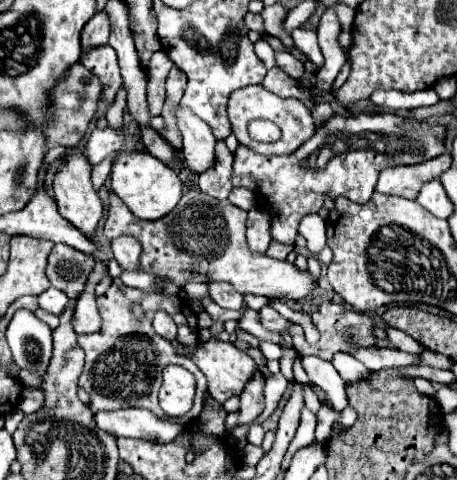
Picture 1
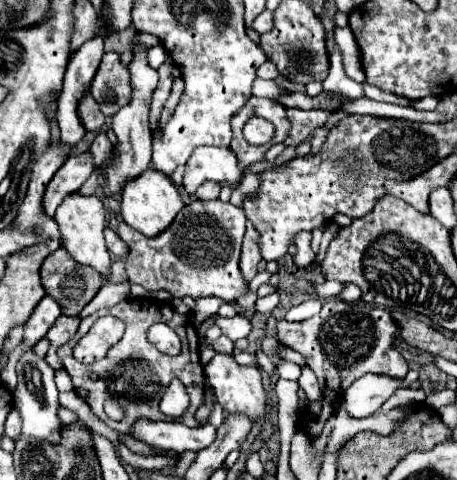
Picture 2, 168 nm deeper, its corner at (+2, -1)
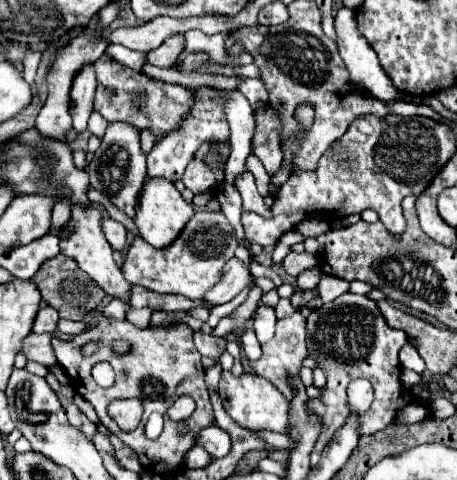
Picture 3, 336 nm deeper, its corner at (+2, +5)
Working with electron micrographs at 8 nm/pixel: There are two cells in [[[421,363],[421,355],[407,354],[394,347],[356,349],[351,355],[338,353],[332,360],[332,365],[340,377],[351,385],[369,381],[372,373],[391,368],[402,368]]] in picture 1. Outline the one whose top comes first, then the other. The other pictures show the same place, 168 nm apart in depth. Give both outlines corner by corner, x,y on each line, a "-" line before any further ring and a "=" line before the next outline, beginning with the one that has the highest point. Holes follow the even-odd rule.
377,345
372,348
356,349
352,354
374,372
391,368
400,369
421,363
421,355
407,354
394,347
381,348
=
335,354
332,365
336,368
336,371
338,371
338,374
340,374
344,382
351,385
369,381
372,373
374,373
374,371
369,370
362,361
357,360
353,354

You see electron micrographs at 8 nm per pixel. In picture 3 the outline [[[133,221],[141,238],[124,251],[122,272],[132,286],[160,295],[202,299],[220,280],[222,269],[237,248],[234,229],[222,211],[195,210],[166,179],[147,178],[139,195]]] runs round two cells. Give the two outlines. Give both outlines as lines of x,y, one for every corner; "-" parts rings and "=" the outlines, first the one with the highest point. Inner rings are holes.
147,178
139,195
133,221
144,241
151,247
163,249
178,239
179,234
186,227
187,221
190,221
195,212
195,207
184,200
180,191
170,181
161,178
=
197,210
178,239
163,249
151,247
144,239
135,238
124,251
122,272
132,286
139,286
160,295
182,295
188,299
202,299
220,280
222,269
237,248
234,229
222,211

